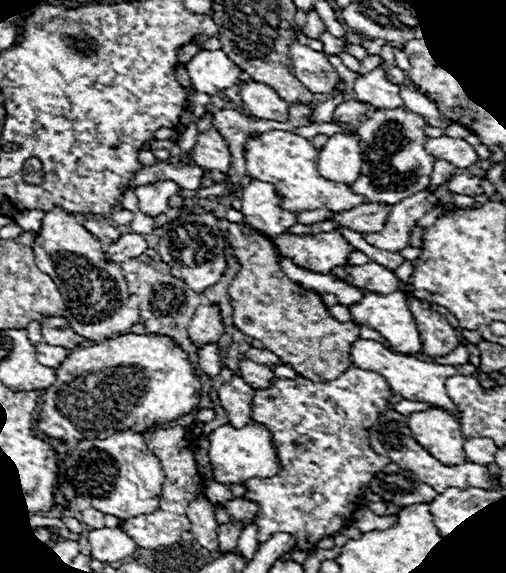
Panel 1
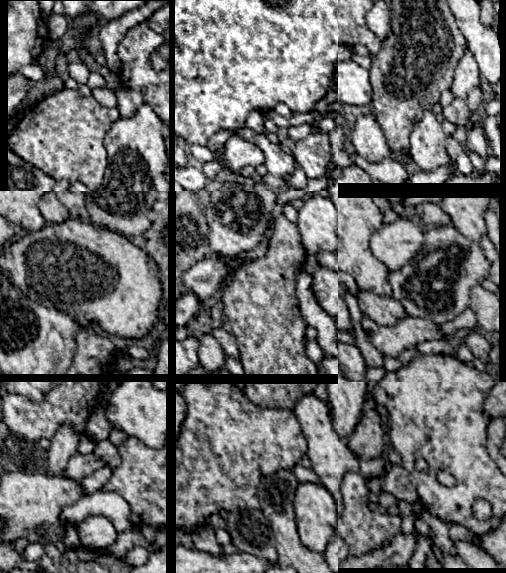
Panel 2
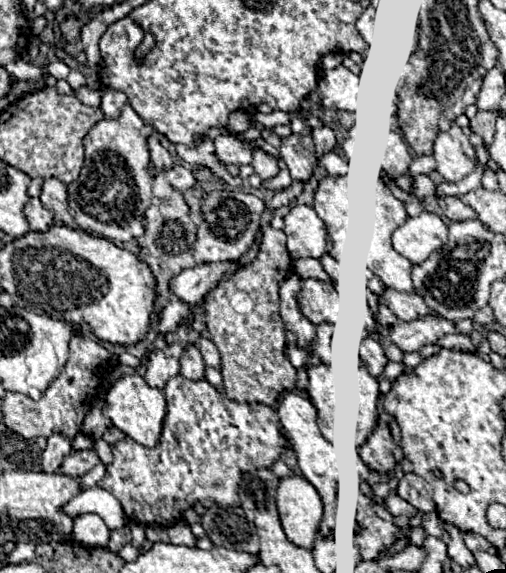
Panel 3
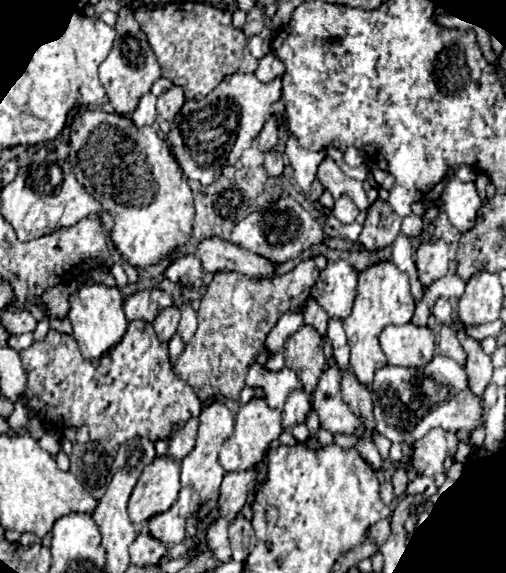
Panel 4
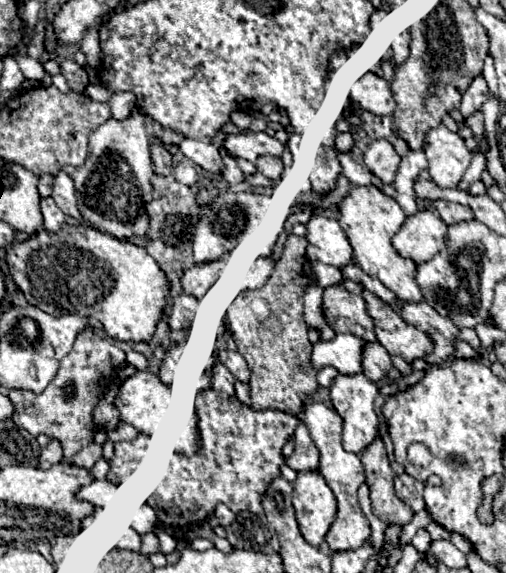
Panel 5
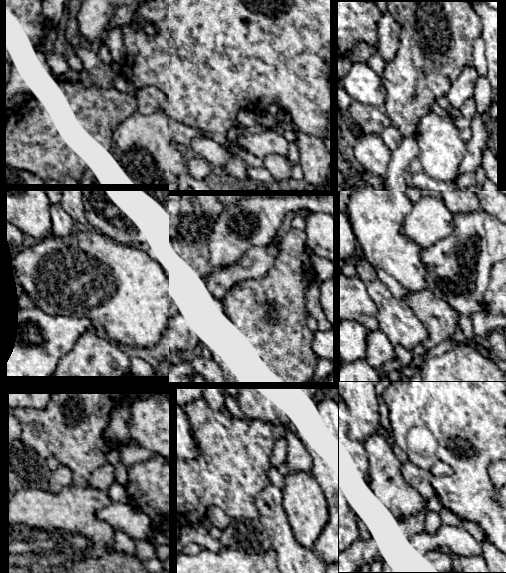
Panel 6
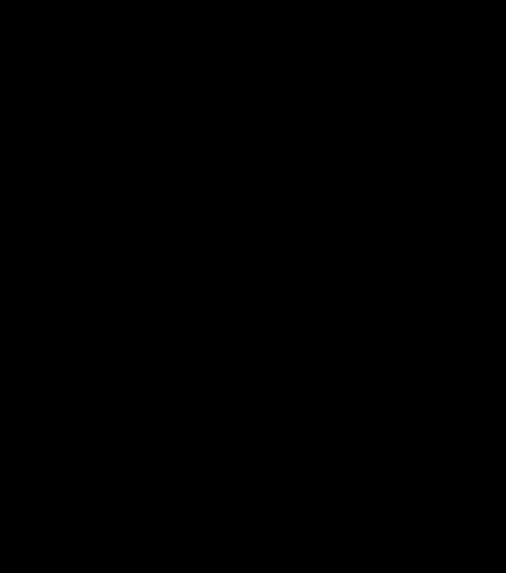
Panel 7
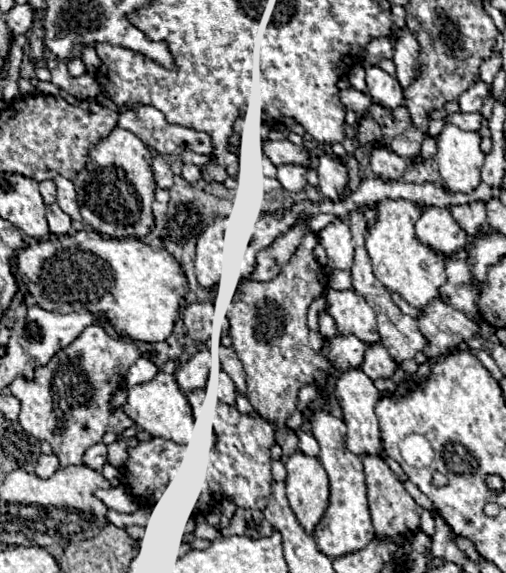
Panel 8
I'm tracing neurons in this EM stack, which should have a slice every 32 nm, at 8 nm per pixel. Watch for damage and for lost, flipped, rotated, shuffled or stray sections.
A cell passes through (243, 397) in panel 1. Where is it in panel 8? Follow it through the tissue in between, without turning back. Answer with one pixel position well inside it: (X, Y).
(193, 375)

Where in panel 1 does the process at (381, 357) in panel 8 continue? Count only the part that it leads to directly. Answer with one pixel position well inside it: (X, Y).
(372, 277)

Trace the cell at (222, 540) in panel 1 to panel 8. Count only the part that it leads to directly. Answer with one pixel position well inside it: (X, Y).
(95, 457)

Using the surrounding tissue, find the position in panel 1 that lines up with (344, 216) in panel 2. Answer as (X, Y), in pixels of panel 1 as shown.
(283, 166)

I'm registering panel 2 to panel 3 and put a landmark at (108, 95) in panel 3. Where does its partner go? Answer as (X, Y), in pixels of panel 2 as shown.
(128, 98)

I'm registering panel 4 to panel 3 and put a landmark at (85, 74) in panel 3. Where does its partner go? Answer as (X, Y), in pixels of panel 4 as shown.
(265, 24)

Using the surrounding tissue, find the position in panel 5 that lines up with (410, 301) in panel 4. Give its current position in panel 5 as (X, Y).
(390, 202)

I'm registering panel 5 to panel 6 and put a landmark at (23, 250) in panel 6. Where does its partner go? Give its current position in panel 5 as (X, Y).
(17, 247)

